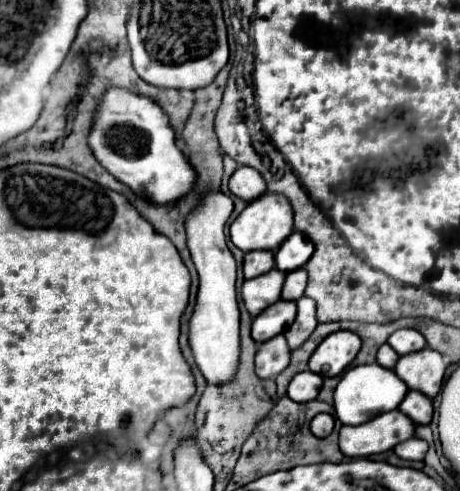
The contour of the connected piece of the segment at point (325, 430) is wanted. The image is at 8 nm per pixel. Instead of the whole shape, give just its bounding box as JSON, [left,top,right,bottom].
[311,413,335,437]

